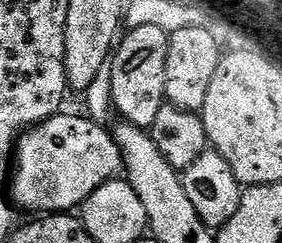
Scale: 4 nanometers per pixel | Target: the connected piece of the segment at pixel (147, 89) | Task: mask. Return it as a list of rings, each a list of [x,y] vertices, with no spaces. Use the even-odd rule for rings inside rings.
[[[136,27],[131,29],[126,39],[117,43],[112,54],[113,109],[123,123],[149,128],[156,120],[160,108],[166,102],[164,88],[164,68],[168,64],[168,34],[156,27]]]

